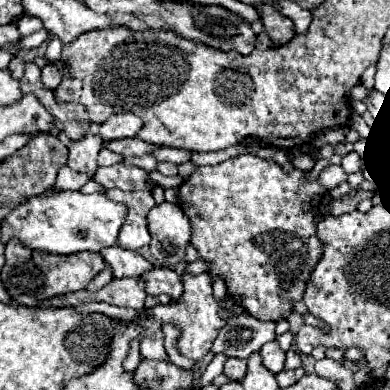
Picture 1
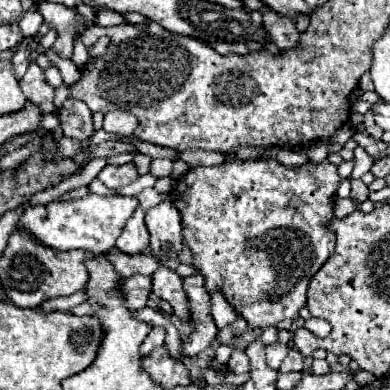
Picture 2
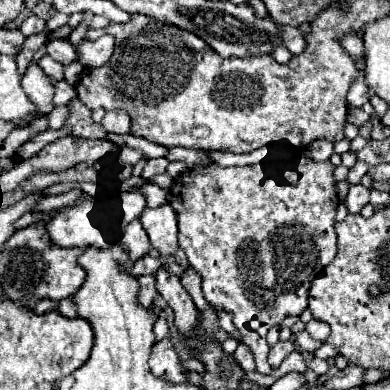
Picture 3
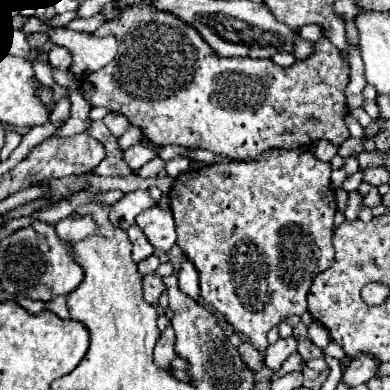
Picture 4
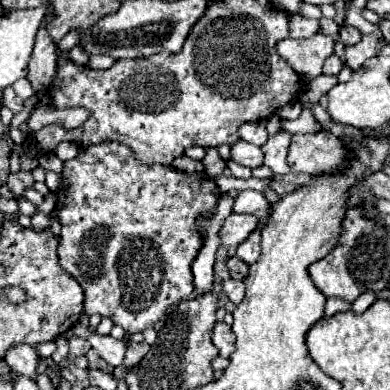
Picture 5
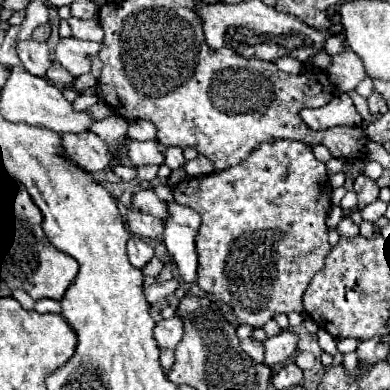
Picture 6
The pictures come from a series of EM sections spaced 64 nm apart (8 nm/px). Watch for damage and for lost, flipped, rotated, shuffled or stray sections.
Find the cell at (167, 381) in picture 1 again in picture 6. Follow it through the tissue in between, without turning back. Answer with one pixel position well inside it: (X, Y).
(169, 333)

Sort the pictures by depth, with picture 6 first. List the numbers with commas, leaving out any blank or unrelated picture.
6, 5, 4, 3, 2, 1

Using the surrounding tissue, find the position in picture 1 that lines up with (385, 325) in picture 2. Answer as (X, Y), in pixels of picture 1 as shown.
(385, 325)

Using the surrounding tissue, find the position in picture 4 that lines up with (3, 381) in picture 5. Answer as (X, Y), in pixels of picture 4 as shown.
(386, 381)

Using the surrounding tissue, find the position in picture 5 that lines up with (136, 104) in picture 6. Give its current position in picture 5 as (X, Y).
(253, 104)

